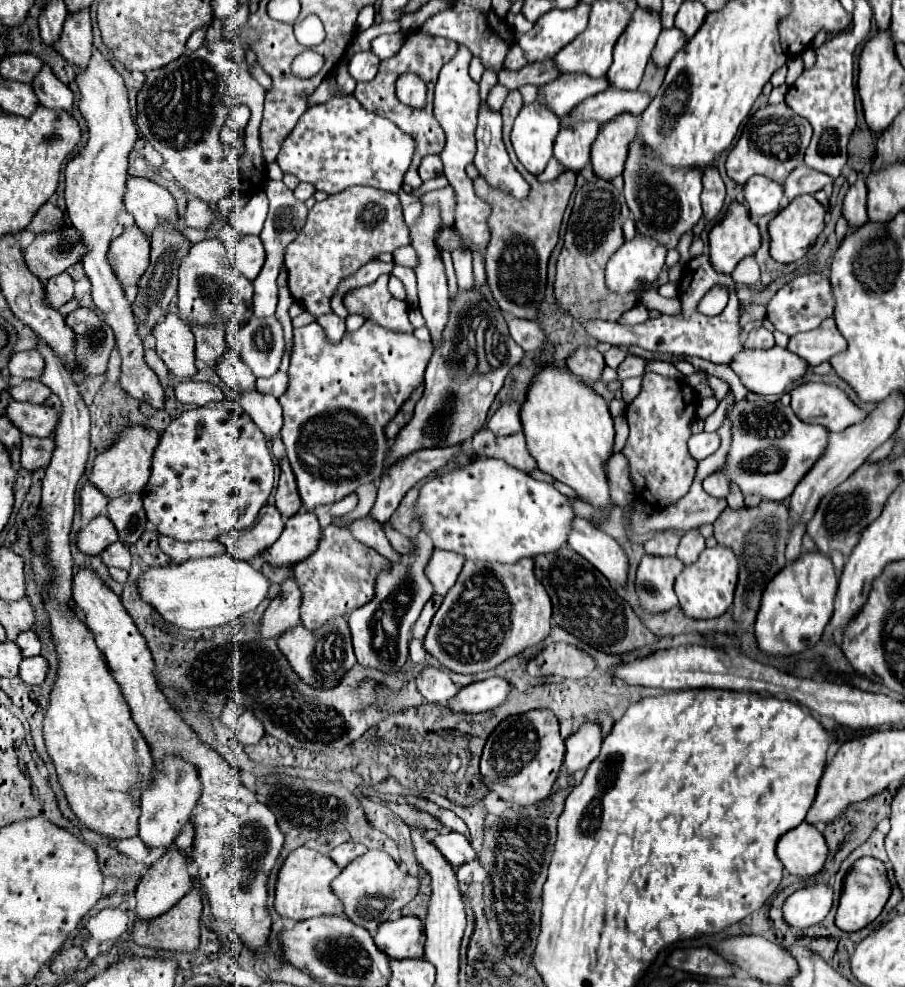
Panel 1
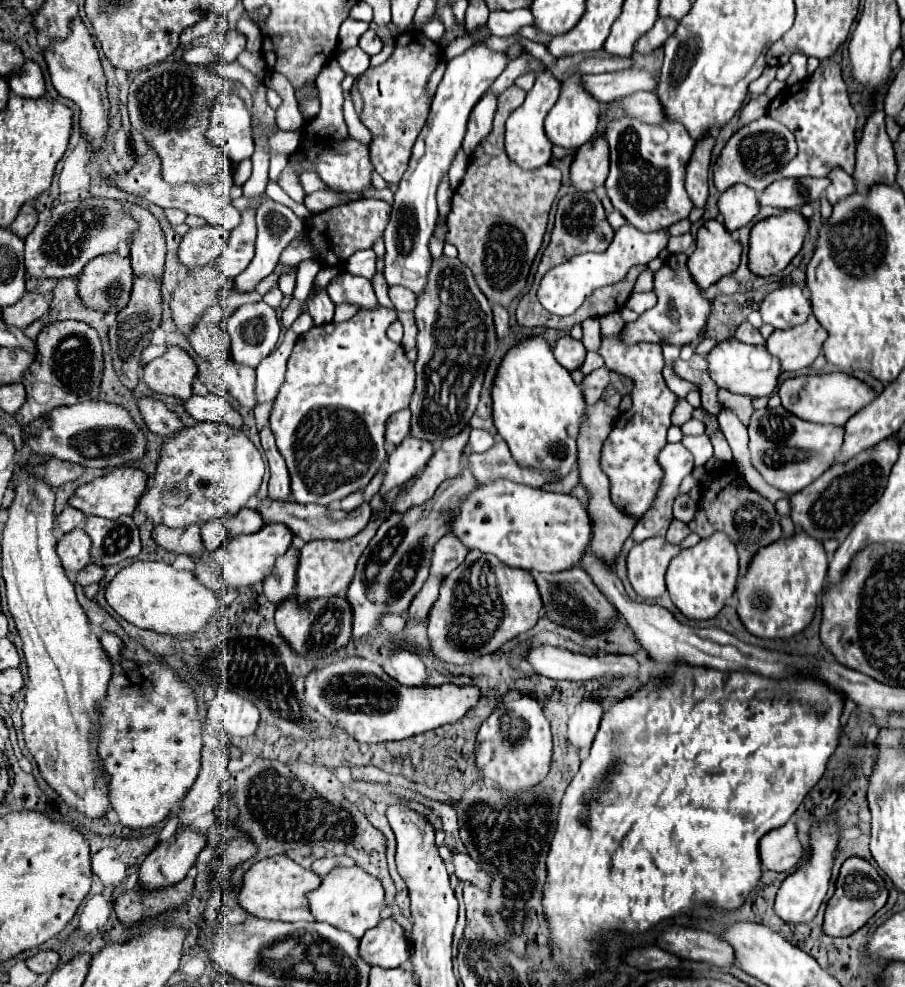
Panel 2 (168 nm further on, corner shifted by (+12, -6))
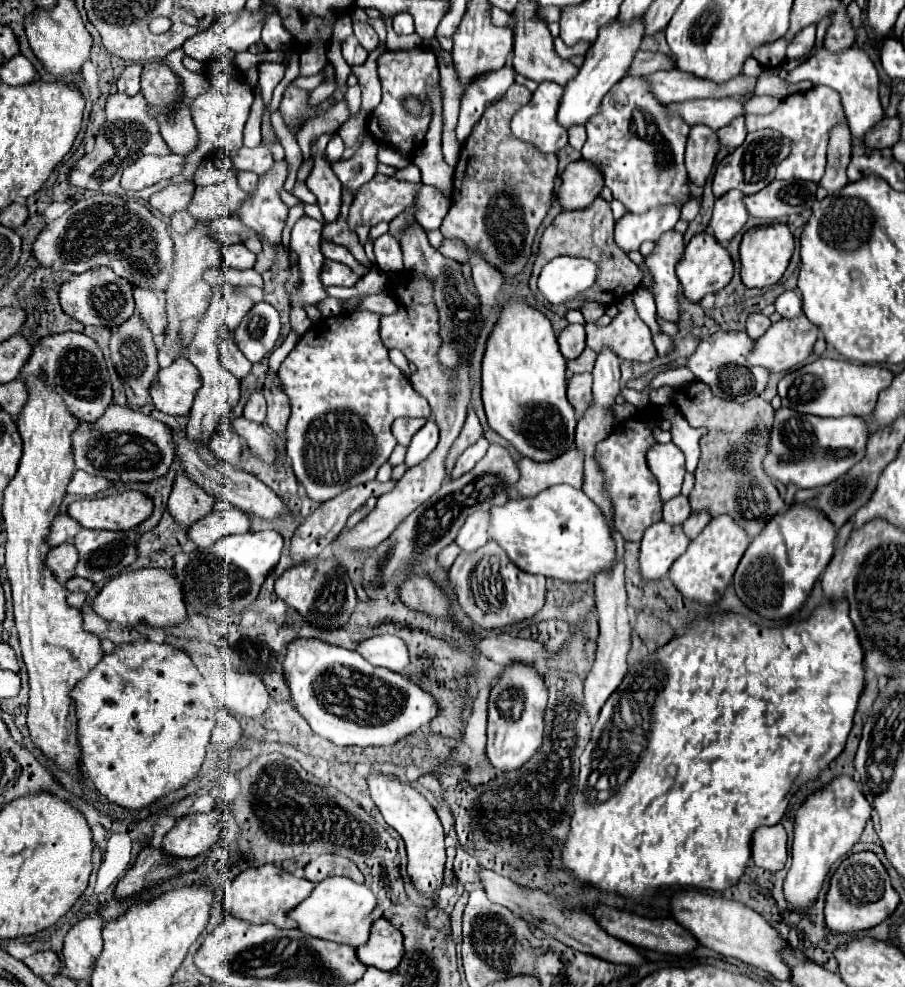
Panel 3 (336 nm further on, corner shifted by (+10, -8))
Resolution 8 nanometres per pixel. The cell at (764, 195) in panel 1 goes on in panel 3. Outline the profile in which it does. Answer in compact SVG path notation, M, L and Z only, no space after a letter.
M730 190L716 200L708 226L718 242L732 240L748 220L746 206L742 206L742 198L744 196L740 194L740 190Z

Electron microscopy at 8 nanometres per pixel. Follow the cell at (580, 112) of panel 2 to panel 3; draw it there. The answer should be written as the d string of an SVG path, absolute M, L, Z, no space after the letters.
M614 18L608 26L604 26L592 44L592 48L586 54L586 62L580 68L578 76L570 80L564 86L564 96L558 108L558 122L566 128L574 124L586 124L594 114L598 114L598 106L604 98L604 94L620 80L624 78L628 66L634 60L634 54L640 48L640 42L644 38L644 18L634 18L630 24L622 24L618 18Z

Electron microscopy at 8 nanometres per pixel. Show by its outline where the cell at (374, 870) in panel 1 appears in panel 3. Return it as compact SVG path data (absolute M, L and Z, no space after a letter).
M332 876L322 880L304 902L300 902L296 908L288 912L288 916L298 924L298 930L310 934L312 938L340 942L358 948L368 942L372 926L370 912L374 908L376 908L376 898L364 884L356 884L346 876Z

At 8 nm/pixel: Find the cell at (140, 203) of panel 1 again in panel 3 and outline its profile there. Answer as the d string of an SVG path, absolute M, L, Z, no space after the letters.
M134 290L136 310L134 314L148 326L154 336L164 336L168 318L166 318L166 298L164 292L150 292L150 290Z

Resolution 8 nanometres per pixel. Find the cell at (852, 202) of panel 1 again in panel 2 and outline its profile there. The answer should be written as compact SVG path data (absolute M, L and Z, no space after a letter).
M836 168L828 174L828 178L832 180L832 184L826 188L826 198L830 204L840 202L842 198L848 198L854 194L854 182L852 176L848 176L842 168Z

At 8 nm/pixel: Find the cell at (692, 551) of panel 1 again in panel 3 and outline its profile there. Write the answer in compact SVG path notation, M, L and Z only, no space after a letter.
M678 494L664 504L664 520L670 522L672 526L682 524L688 516L690 516L690 504L684 494Z

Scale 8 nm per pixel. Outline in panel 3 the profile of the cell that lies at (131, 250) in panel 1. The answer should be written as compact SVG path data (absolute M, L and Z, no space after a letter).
M106 266L92 268L82 274L74 274L68 282L64 282L60 286L58 300L60 300L62 310L70 318L74 318L82 324L90 324L90 326L106 326L110 330L118 328L122 322L126 322L134 314L132 286L124 278L118 278Z

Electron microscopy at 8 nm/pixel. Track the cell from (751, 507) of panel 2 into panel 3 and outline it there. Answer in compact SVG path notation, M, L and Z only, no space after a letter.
M694 380L674 390L672 404L692 428L704 428L700 438L700 462L694 472L694 488L690 492L692 510L708 508L712 516L730 514L748 534L754 538L766 520L784 508L776 486L762 468L762 460L768 454L768 440L774 422L774 408L760 396L748 402L734 402L714 398L712 390Z

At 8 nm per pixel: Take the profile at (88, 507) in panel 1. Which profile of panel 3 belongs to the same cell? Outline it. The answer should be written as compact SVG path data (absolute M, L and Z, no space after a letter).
M68 514L56 516L52 522L52 528L50 528L50 534L46 536L46 542L50 548L54 548L54 546L70 542L78 532L80 532L78 522L74 522Z

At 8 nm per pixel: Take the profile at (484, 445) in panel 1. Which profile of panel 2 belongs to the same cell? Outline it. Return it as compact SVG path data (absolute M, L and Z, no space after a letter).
M498 438L496 444L482 454L470 454L466 456L466 464L470 468L470 472L474 474L474 478L480 480L492 480L496 476L508 478L516 484L526 484L526 486L542 486L548 482L548 476L540 474L540 472L528 472L524 468L520 468L512 456L510 456L510 448L508 444Z

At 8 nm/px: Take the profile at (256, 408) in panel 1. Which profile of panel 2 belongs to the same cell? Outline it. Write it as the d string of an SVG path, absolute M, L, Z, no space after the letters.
M226 360L220 368L220 374L224 378L228 392L232 394L232 398L240 406L246 406L248 410L254 410L258 406L256 394L254 394L256 382L254 382L254 370L252 368L244 368L232 360Z

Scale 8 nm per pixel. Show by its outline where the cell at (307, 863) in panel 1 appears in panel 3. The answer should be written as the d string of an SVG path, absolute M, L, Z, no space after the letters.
M274 864L248 868L232 880L230 892L228 894L224 892L224 912L232 918L240 918L240 920L246 920L250 924L270 922L282 930L294 928L294 920L290 920L286 916L286 912L290 908L298 906L304 898L308 898L312 888L314 888L312 882L308 882L304 878L296 878L282 868L276 868Z

